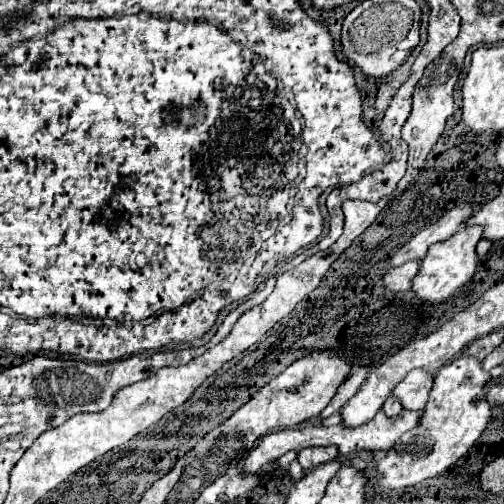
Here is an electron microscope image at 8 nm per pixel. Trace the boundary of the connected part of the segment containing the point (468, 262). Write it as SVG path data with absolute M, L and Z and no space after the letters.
M470 226L470 228L464 228L456 234L452 234L448 240L434 244L428 250L426 258L420 262L420 270L412 280L414 296L418 300L430 302L430 304L442 304L448 298L452 298L466 282L470 282L470 278L476 270L478 258L476 258L474 248L476 248L480 238L482 238L482 228L480 226Z

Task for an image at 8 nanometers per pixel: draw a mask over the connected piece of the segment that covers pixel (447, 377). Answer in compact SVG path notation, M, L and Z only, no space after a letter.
M462 356L442 366L434 376L434 386L422 410L420 424L416 430L404 434L400 442L378 462L378 484L388 490L408 488L450 470L476 444L488 424L492 406L484 400L484 382L490 382L490 374L480 368L476 358Z

